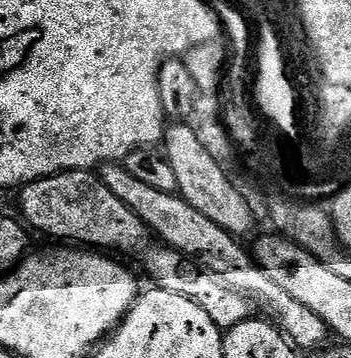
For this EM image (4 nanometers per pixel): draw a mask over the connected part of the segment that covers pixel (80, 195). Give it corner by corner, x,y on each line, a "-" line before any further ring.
89,170
60,172
24,185
19,195
21,212
26,220
24,223
30,229
33,227
45,236
54,236
57,242
72,242
77,246
108,250
113,254
126,252
133,256
142,251
141,264
145,267
146,274
153,279
152,283
163,290
171,290
171,294
183,294
183,298
191,298
195,306
203,306
203,311
218,328
228,330
239,322
250,319
251,301
248,296
226,288
219,277
204,271
200,264
190,260
182,252
164,246
145,248
149,240
151,241
149,229
130,208
123,206
123,202
115,198
115,194
111,194
111,190
107,190
107,186
101,183
100,175

